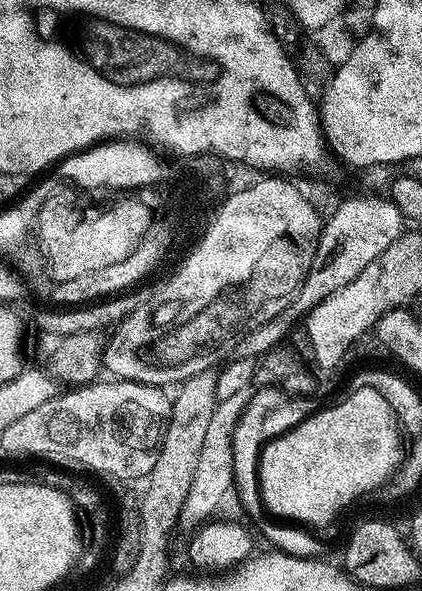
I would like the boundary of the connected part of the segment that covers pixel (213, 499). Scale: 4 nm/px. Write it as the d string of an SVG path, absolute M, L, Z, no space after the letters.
M254 385L244 387L239 390L239 393L233 394L231 398L219 401L216 411L212 413L211 422L208 423L207 432L204 435L203 446L200 447L197 471L193 476L184 507L181 508L181 514L178 517L179 526L183 530L186 528L192 531L207 522L214 515L212 513L217 509L229 489L231 492L235 473L235 429L243 411L251 401L254 391Z

